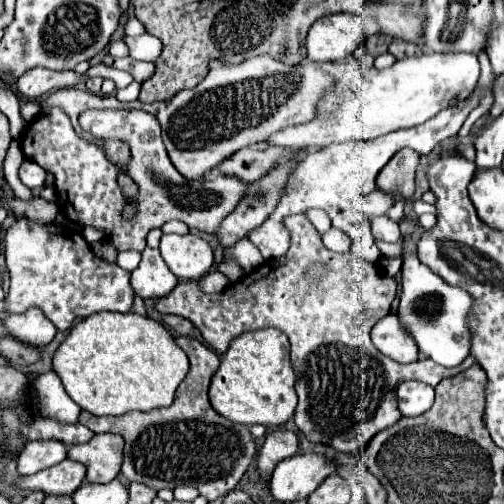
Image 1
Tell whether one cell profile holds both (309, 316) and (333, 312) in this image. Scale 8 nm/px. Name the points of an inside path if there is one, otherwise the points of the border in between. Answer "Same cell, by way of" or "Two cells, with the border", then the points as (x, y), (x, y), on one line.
Same cell, by way of (321, 310)

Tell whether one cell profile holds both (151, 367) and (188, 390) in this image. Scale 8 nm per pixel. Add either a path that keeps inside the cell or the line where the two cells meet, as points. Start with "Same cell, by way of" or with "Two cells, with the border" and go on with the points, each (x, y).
Two cells, with the border (123, 414), (133, 411), (151, 412), (158, 408), (167, 408), (173, 404), (178, 386), (189, 372), (188, 357), (175, 343), (175, 336)

